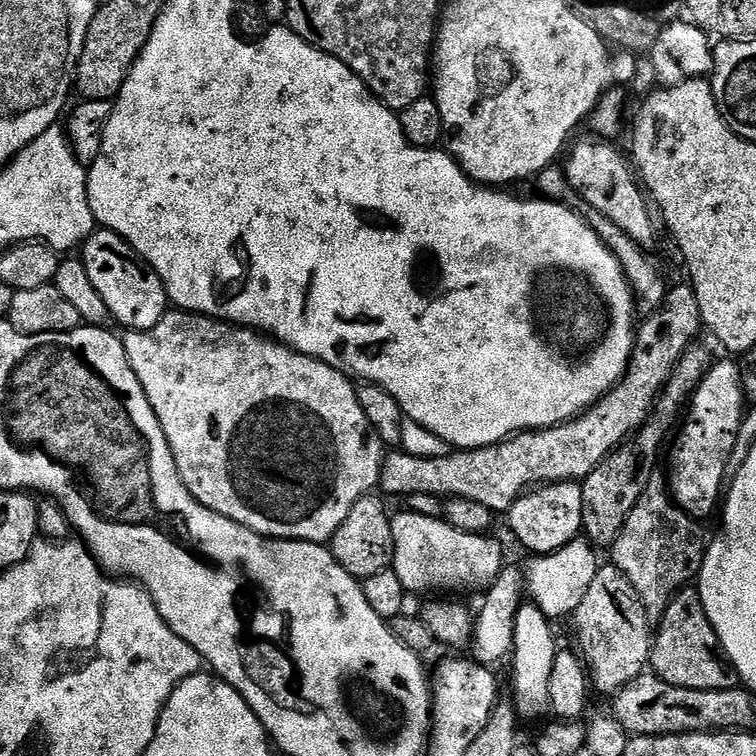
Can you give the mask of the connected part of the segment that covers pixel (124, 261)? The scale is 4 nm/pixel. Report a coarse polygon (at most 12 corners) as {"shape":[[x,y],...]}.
{"shape":[[93,232],[82,259],[121,329],[169,311],[158,274],[118,234]]}

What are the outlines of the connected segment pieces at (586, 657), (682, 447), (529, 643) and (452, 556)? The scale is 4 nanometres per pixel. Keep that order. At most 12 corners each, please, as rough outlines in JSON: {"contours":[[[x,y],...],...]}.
{"contours":[[[600,567],[574,613],[595,691],[645,675],[650,614],[630,578]],[[735,359],[693,392],[670,491],[697,522],[721,507],[746,419]],[[539,607],[516,612],[512,703],[519,719],[549,713],[558,645]],[[411,510],[392,516],[391,569],[409,594],[491,589],[487,535]]]}

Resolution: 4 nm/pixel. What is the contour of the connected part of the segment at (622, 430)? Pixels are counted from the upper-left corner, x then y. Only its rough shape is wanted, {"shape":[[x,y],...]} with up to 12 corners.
{"shape":[[669,287],[623,380],[558,428],[443,456],[389,451],[385,497],[507,514],[582,482],[643,428],[702,310]]}

